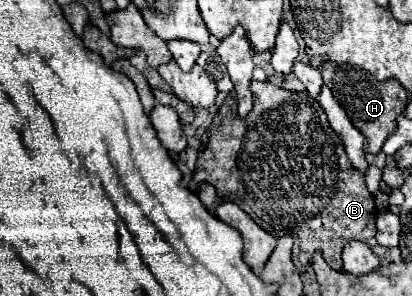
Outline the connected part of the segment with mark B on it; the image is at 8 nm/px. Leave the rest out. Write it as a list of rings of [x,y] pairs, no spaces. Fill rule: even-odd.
[[[252,80],[250,84],[252,92],[254,92],[254,108],[252,112],[246,116],[246,118],[238,118],[236,114],[236,108],[234,108],[234,102],[230,98],[224,100],[224,104],[220,106],[218,114],[214,116],[210,128],[208,128],[208,142],[204,144],[204,150],[200,152],[198,160],[196,160],[196,170],[194,170],[194,178],[192,182],[194,184],[200,184],[200,182],[210,182],[216,192],[218,192],[218,198],[224,200],[224,202],[236,202],[260,228],[264,228],[266,232],[278,232],[278,234],[290,234],[294,238],[300,240],[300,262],[302,264],[308,264],[312,260],[312,254],[316,250],[322,250],[324,252],[324,260],[334,268],[334,270],[340,270],[342,268],[342,248],[350,242],[350,240],[370,240],[374,238],[376,234],[376,200],[374,196],[368,192],[366,188],[366,182],[364,182],[364,174],[362,172],[356,172],[356,168],[352,168],[350,160],[346,158],[346,152],[344,152],[344,144],[342,140],[336,136],[336,132],[332,132],[328,120],[326,120],[326,114],[324,110],[320,108],[320,104],[308,96],[306,92],[290,92],[290,90],[284,90],[284,88],[278,88],[274,86],[272,82],[264,80],[264,82],[256,82]],[[264,142],[264,146],[248,146],[248,144],[260,144]]]

